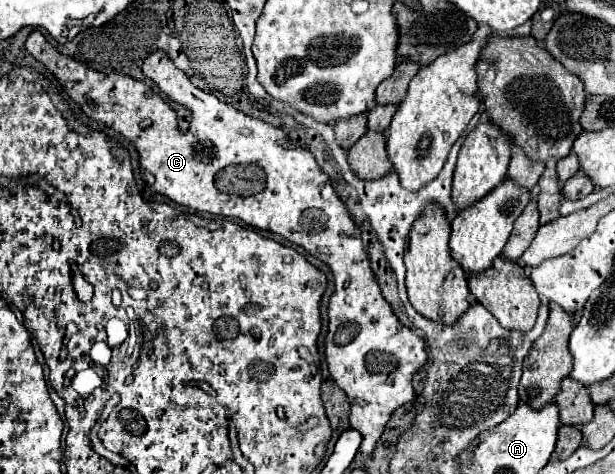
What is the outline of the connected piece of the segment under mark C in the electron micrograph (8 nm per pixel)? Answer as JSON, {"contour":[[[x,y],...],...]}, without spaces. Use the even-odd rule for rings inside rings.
{"contour":[[[33,30],[29,34],[25,48],[31,56],[35,56],[45,68],[49,68],[53,72],[53,76],[59,80],[59,84],[63,86],[67,96],[91,120],[95,120],[103,132],[119,134],[135,146],[135,150],[139,152],[141,176],[145,178],[147,174],[153,174],[153,178],[155,178],[153,184],[149,184],[145,180],[149,190],[167,196],[169,200],[177,202],[179,206],[187,206],[187,208],[193,208],[197,212],[223,214],[229,218],[237,218],[237,220],[245,222],[247,226],[279,234],[285,240],[305,248],[311,256],[319,258],[323,264],[327,264],[331,268],[333,280],[335,280],[335,292],[331,294],[329,304],[327,304],[329,330],[325,336],[325,360],[327,360],[327,368],[331,372],[331,378],[351,400],[349,424],[353,430],[361,432],[363,442],[361,442],[359,450],[361,450],[361,454],[369,456],[373,452],[379,436],[383,434],[391,412],[395,412],[399,406],[413,400],[411,376],[427,360],[425,342],[413,330],[405,328],[395,318],[391,306],[381,296],[381,290],[375,282],[375,276],[369,268],[367,252],[363,250],[363,244],[361,244],[359,228],[349,218],[345,204],[337,198],[327,174],[323,174],[323,170],[317,166],[313,154],[301,146],[291,146],[287,134],[281,128],[275,128],[267,122],[249,118],[243,112],[235,110],[231,104],[223,104],[213,94],[207,94],[207,92],[199,90],[197,86],[193,86],[191,80],[185,76],[185,72],[175,68],[175,64],[169,60],[169,56],[165,52],[155,52],[149,58],[145,58],[143,74],[145,74],[145,78],[153,80],[159,86],[159,90],[169,96],[169,100],[185,106],[191,112],[191,124],[189,124],[191,134],[188,131],[183,133],[177,130],[175,112],[147,84],[143,84],[131,76],[125,76],[125,74],[115,74],[115,72],[103,74],[103,72],[91,70],[85,64],[75,62],[73,58],[57,52],[39,30]],[[193,134],[199,134],[199,138],[203,138],[205,146],[197,146],[199,138]],[[227,166],[233,170],[231,174],[223,174],[223,168],[227,168]],[[349,324],[355,324],[359,328],[351,340],[347,338]]]}

